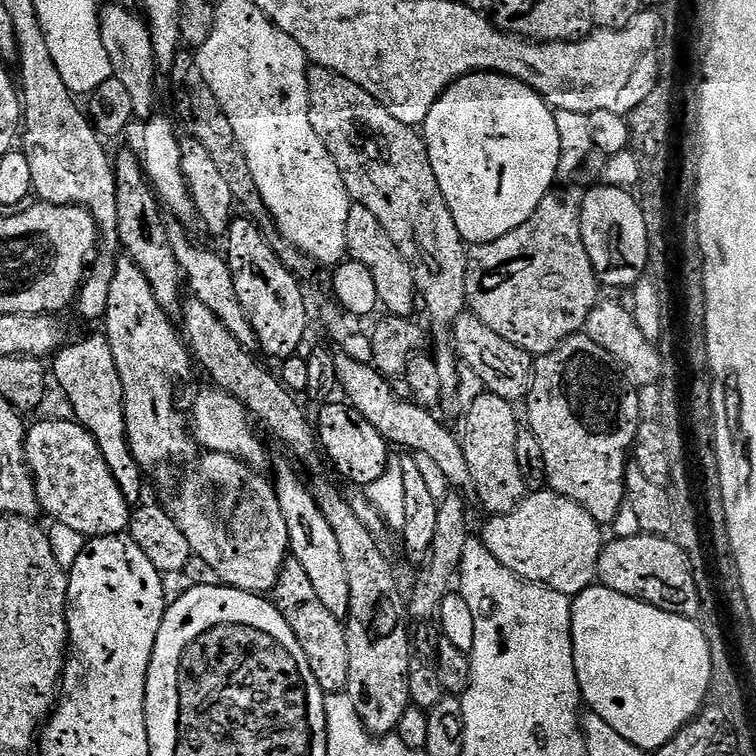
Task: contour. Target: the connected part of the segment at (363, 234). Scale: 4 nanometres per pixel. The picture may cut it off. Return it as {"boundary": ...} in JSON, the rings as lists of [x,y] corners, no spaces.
{"boundary":[[[353,203],[350,218],[346,218],[346,242],[348,243],[347,255],[355,263],[364,263],[373,275],[379,303],[383,307],[388,307],[385,309],[393,316],[411,317],[416,312],[415,298],[418,293],[410,262],[406,262],[398,246],[394,246],[390,234],[382,230],[382,222],[378,222],[378,218],[374,218],[374,214],[366,210],[366,206]]]}

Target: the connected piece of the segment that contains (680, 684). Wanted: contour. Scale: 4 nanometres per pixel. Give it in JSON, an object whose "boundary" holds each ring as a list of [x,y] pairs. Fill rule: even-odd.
{"boundary":[[[593,586],[572,600],[572,645],[574,646],[576,673],[580,683],[580,695],[583,703],[587,707],[588,704],[592,707],[589,708],[591,715],[602,718],[602,722],[614,726],[614,730],[618,730],[618,734],[622,734],[622,738],[626,738],[626,742],[634,742],[634,746],[641,748],[645,754],[655,754],[659,748],[669,744],[687,724],[691,724],[697,716],[701,715],[702,709],[705,707],[705,705],[703,706],[704,699],[709,699],[712,690],[710,646],[695,619],[670,614],[666,610],[658,610],[646,602],[626,598],[626,594],[618,594],[603,586]]]}

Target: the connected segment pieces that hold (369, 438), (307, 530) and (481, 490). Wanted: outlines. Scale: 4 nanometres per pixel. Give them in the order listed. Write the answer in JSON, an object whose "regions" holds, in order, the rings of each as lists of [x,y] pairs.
{"regions":[[[[347,403],[328,404],[320,412],[318,443],[333,464],[350,480],[361,486],[377,482],[386,473],[390,461],[388,440],[362,416],[357,408]]],[[[292,468],[277,470],[274,487],[278,504],[282,506],[282,516],[286,518],[291,555],[300,563],[302,570],[306,570],[306,578],[310,578],[326,610],[335,616],[347,617],[352,611],[352,595],[346,562],[342,560],[342,549],[334,530],[330,530],[330,522],[326,522],[326,514],[318,510],[311,487],[307,483],[304,485],[303,478]]],[[[485,391],[467,409],[468,425],[464,428],[464,436],[462,432],[464,453],[470,466],[474,490],[480,494],[492,516],[508,516],[518,510],[530,492],[516,453],[522,424],[516,421],[516,412],[512,408],[515,408],[513,401],[503,400],[493,392]]]]}

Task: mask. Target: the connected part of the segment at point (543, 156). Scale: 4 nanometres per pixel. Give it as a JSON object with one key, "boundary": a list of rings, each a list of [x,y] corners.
{"boundary":[[[472,72],[456,80],[438,98],[438,102],[434,102],[430,114],[424,119],[422,135],[430,154],[430,166],[434,166],[434,178],[438,178],[438,186],[442,186],[442,194],[446,198],[446,206],[450,206],[450,214],[454,214],[454,226],[458,226],[458,234],[462,234],[469,245],[489,244],[502,238],[502,234],[510,234],[510,230],[518,230],[518,226],[522,226],[522,222],[526,222],[526,218],[530,218],[530,214],[538,210],[542,198],[546,198],[546,194],[553,191],[557,183],[562,144],[555,126],[555,111],[539,92],[512,76],[502,76],[498,72]]]}

